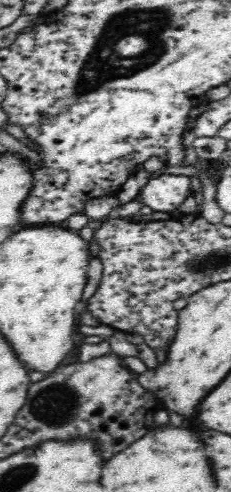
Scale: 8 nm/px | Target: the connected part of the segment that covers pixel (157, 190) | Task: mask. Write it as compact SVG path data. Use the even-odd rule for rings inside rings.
M161 173L151 176L139 192L142 204L150 211L172 213L183 203L189 191L189 176Z

